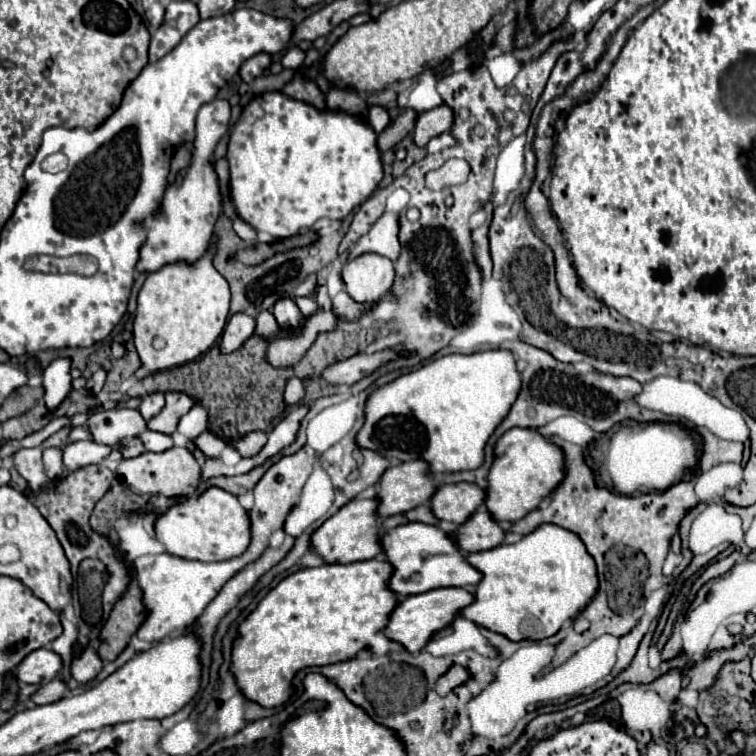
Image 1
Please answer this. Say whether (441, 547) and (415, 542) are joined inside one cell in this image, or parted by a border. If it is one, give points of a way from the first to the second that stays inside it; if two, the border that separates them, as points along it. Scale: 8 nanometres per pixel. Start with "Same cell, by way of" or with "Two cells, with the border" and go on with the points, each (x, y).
Same cell, by way of (428, 548)

